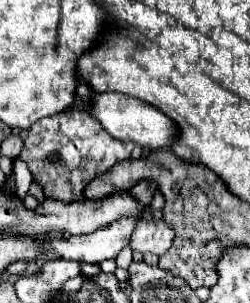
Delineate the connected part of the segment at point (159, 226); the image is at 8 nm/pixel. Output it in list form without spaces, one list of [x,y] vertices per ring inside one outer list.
[[[141,217],[137,221],[137,227],[131,235],[129,245],[133,251],[163,255],[171,247],[173,237],[175,237],[175,231],[163,219],[155,221],[151,217]]]

